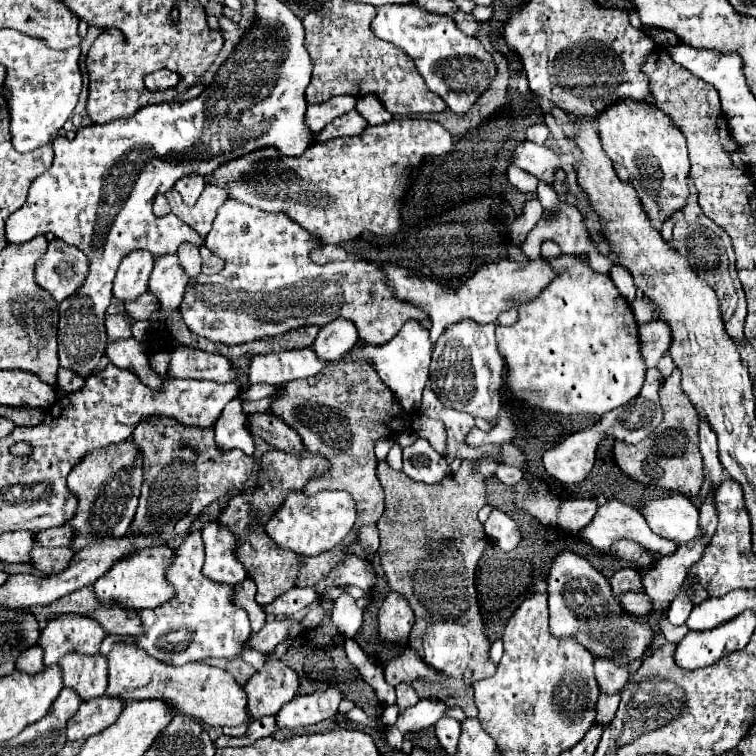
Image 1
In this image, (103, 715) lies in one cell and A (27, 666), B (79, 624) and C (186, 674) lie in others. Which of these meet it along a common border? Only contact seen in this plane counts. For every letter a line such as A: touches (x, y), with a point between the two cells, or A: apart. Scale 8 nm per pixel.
A: apart
B: apart
C: touches (116, 696)

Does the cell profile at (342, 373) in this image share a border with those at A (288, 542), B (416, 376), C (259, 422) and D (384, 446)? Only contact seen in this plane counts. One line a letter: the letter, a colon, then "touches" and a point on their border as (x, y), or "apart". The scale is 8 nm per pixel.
A: touches (353, 523)
B: touches (382, 381)
C: touches (291, 427)
D: touches (376, 442)

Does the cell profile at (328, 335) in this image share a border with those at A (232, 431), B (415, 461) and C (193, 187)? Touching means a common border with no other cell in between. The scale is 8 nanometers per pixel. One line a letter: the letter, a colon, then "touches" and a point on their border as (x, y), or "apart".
A: apart
B: apart
C: apart

